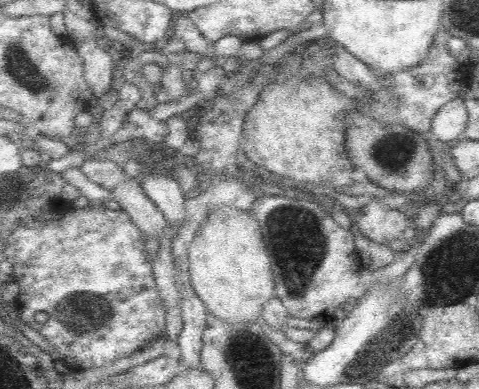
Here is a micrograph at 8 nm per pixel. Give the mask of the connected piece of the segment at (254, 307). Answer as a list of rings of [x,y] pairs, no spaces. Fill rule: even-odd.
[[[219,206],[201,222],[188,247],[188,272],[195,293],[205,302],[208,313],[229,324],[256,321],[261,305],[274,295],[261,227],[249,211]]]

